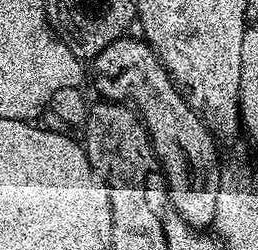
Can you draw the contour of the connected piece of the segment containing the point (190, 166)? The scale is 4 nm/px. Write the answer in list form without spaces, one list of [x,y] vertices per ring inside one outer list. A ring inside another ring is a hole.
[[[132,35],[122,36],[95,57],[90,73],[96,76],[96,89],[103,100],[127,103],[139,113],[152,140],[152,151],[160,161],[164,178],[168,180],[167,196],[173,207],[182,215],[182,219],[186,219],[189,227],[207,230],[212,225],[214,211],[218,211],[222,168],[222,160],[216,154],[218,141],[186,103],[164,70],[164,64],[156,58],[155,51],[143,39],[135,41]]]

